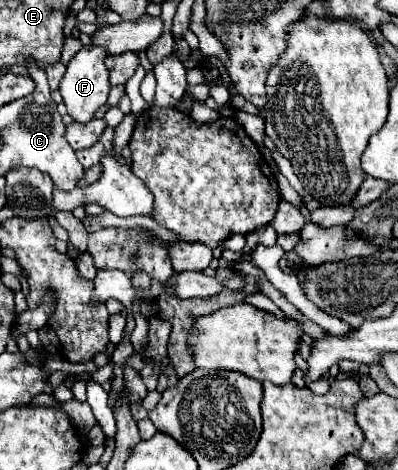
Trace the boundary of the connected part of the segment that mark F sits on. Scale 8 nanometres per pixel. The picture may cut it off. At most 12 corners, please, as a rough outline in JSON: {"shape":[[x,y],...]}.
{"shape":[[82,47],[60,93],[68,115],[88,123],[106,105],[110,83],[102,47]]}

